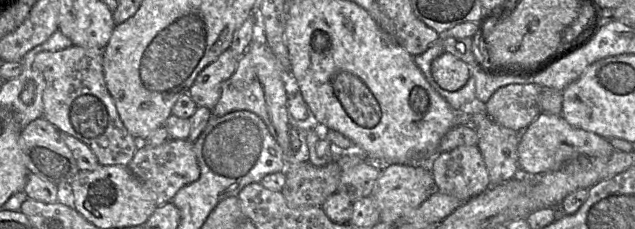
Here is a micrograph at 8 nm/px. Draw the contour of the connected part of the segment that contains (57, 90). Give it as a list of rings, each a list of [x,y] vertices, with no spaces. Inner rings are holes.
[[[71,45],[60,51],[43,51],[35,56],[32,66],[46,81],[43,94],[44,118],[62,133],[87,144],[101,165],[127,166],[140,142],[123,124],[107,89],[103,50]]]

